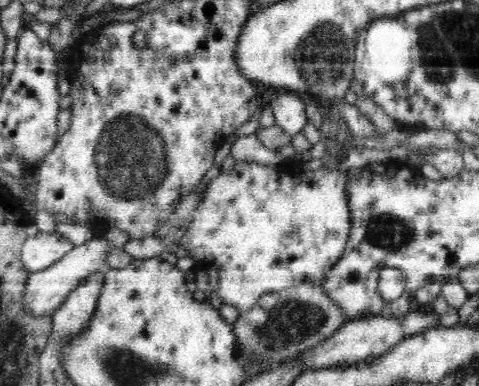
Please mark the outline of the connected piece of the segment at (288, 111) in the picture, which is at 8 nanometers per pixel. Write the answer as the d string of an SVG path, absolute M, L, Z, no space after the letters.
M291 92L280 95L271 104L276 125L292 135L302 132L308 124L305 114L307 101Z

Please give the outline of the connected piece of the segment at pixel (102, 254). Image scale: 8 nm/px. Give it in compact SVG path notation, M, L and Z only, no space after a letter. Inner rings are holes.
M92 237L88 242L81 245L73 245L72 250L64 255L60 260L54 262L44 270L29 273L26 288L24 290L24 298L22 298L22 307L24 311L32 313L38 317L44 315L53 316L55 310L63 304L66 297L88 276L96 274L96 272L106 273L108 266L108 256L112 256L112 252L116 248L108 243L106 237Z

